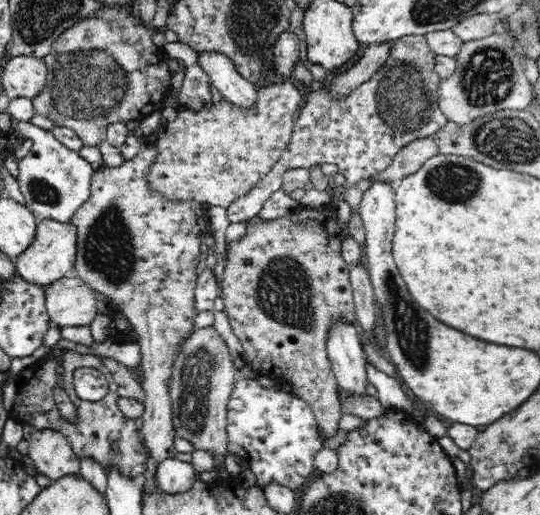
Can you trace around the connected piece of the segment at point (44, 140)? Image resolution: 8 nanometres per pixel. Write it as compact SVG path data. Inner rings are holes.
M19 121L22 135L31 137L31 152L19 161L19 186L32 212L42 213L47 219L68 223L83 203L92 195L92 178L95 169L92 164L50 131L30 123Z

